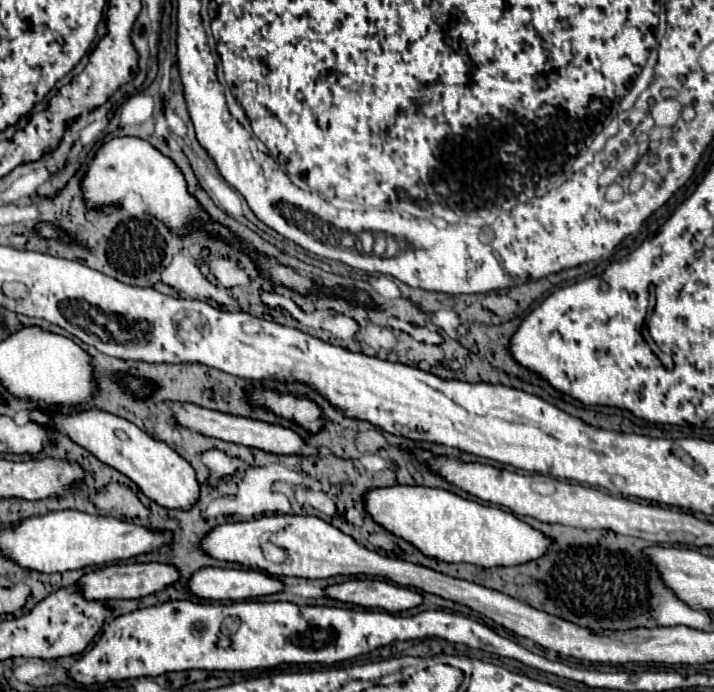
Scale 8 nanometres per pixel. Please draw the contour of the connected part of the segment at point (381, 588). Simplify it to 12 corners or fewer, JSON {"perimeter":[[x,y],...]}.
{"perimeter":[[348,580],[326,594],[364,608],[406,612],[420,592],[384,580]]}

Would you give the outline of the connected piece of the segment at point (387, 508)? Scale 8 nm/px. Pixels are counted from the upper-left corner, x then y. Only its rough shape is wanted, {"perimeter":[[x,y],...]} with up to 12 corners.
{"perimeter":[[424,486],[366,510],[424,556],[482,568],[544,554],[512,512]]}

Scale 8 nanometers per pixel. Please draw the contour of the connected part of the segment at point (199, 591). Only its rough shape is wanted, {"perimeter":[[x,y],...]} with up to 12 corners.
{"perimeter":[[204,568],[190,592],[248,600],[286,586],[262,570]]}

